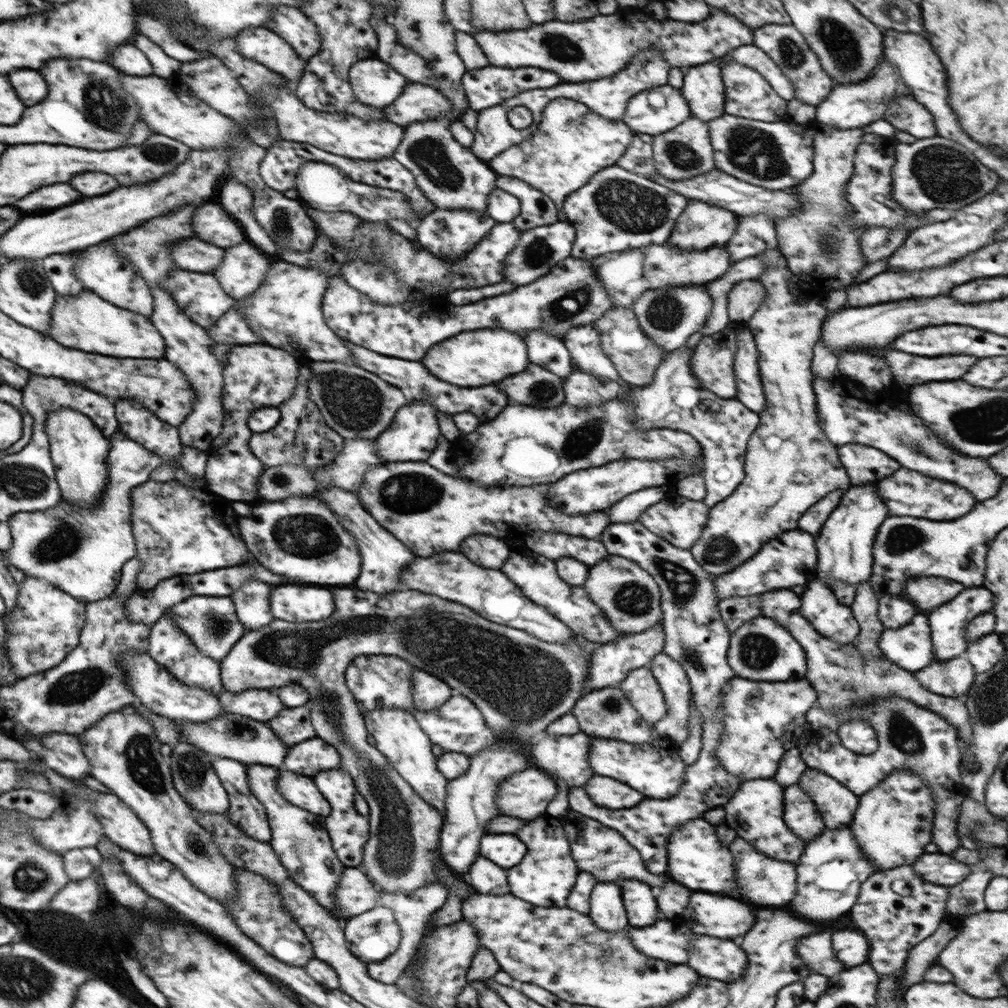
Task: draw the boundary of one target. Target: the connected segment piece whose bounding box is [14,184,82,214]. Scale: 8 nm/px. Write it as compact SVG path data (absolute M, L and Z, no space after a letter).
M52 184L46 186L44 190L36 190L36 194L28 194L24 202L15 202L20 212L28 214L34 210L44 210L44 208L60 208L72 202L78 202L82 198L80 192L76 192L70 184Z

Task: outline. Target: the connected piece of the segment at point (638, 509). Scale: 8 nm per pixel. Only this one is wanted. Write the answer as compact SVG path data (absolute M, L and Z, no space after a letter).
M656 486L654 488L644 488L644 490L624 496L609 507L610 523L638 521L640 515L647 508L664 499L664 494L664 488Z

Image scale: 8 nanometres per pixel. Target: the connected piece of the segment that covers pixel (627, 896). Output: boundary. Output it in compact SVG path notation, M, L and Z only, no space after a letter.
M626 879L619 881L618 885L622 890L622 901L627 914L629 926L636 926L636 928L644 928L656 922L656 898L652 896L652 887L645 882L640 882L636 879Z

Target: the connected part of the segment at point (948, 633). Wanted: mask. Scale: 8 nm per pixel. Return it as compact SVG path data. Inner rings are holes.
M965 587L950 602L937 606L928 612L931 639L934 647L935 661L947 661L964 655L966 649L965 629L968 623L979 614L993 610L995 598L986 587Z

